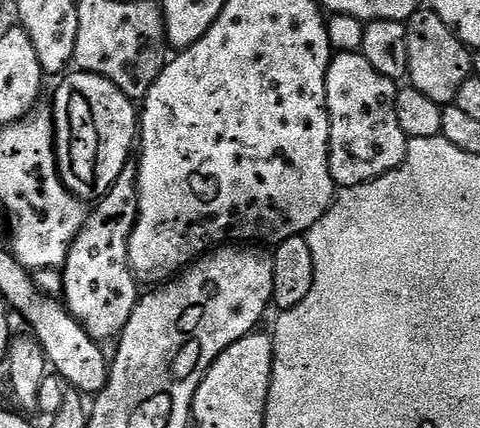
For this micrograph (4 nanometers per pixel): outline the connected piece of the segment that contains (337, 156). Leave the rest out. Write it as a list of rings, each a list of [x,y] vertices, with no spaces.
[[[359,52],[334,53],[325,81],[329,109],[329,171],[338,187],[361,186],[375,180],[405,159],[407,139],[395,116],[398,87],[367,64]]]

